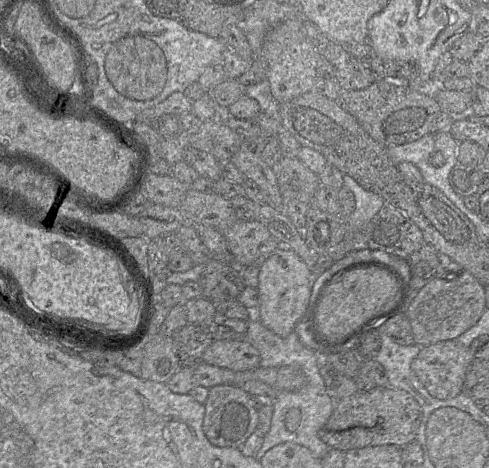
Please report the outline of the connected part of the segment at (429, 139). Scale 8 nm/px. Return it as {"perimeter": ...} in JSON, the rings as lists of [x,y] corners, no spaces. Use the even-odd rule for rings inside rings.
{"perimeter":[[[426,135],[416,141],[386,147],[387,154],[390,160],[398,165],[401,162],[407,161],[415,165],[418,169],[421,167],[429,168],[431,156],[436,151],[434,144],[434,135]]]}

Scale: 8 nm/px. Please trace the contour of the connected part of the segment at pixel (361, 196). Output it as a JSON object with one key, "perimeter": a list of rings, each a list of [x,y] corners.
{"perimeter":[[[348,175],[343,176],[343,182],[355,197],[355,209],[347,216],[348,228],[349,230],[362,229],[384,205],[385,201],[380,195],[364,189]]]}

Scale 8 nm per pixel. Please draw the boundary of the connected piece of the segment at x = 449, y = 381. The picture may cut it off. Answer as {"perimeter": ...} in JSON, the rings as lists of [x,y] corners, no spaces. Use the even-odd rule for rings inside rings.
{"perimeter":[[[447,340],[421,347],[411,369],[432,397],[448,400],[463,391],[471,363],[469,347]]]}

